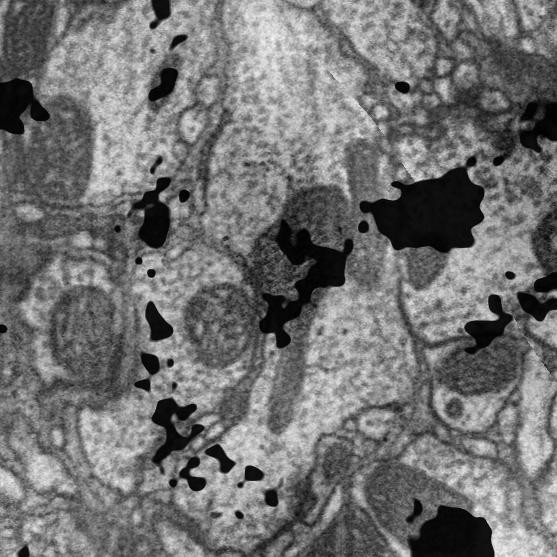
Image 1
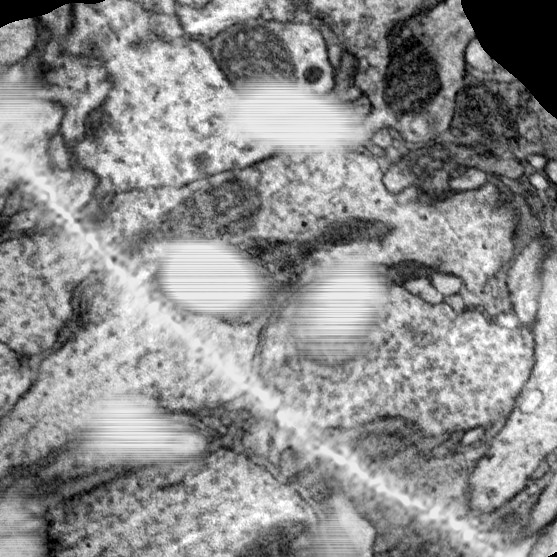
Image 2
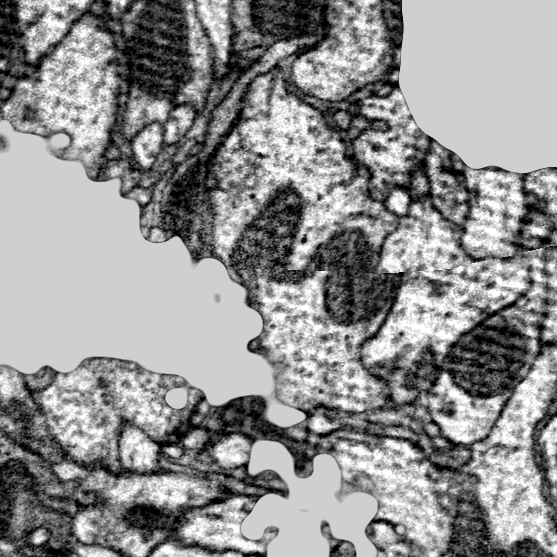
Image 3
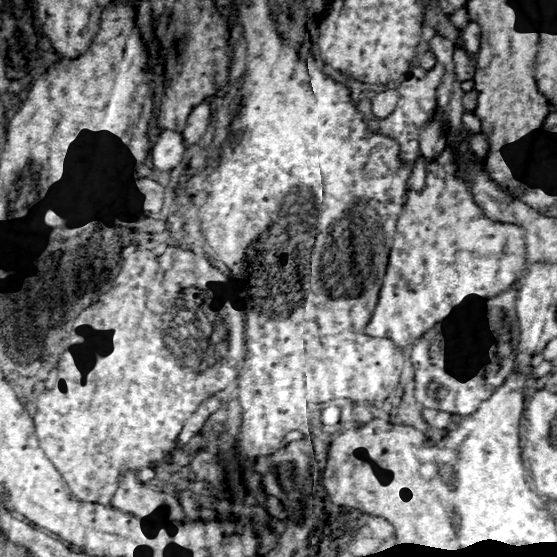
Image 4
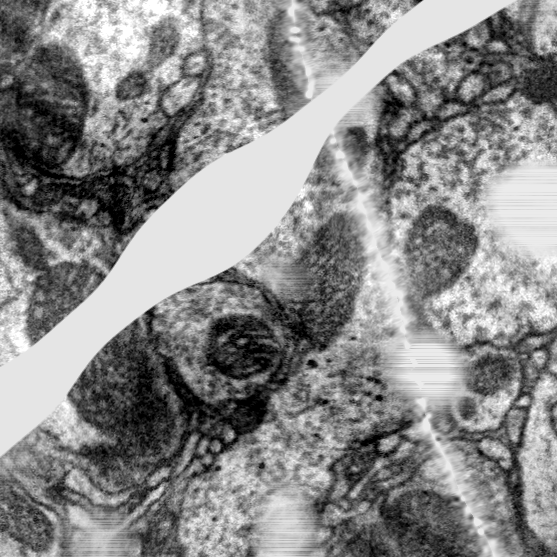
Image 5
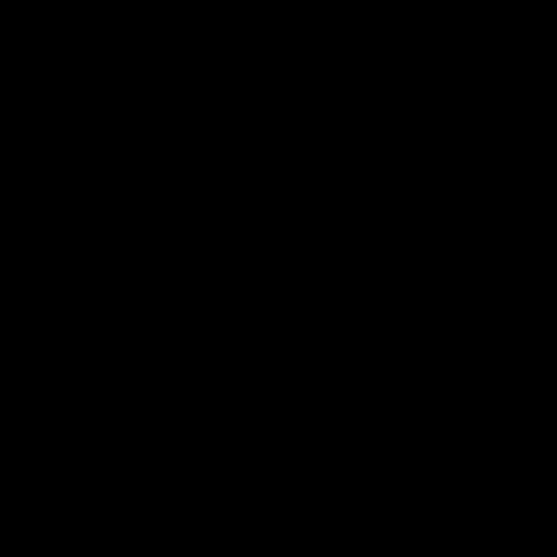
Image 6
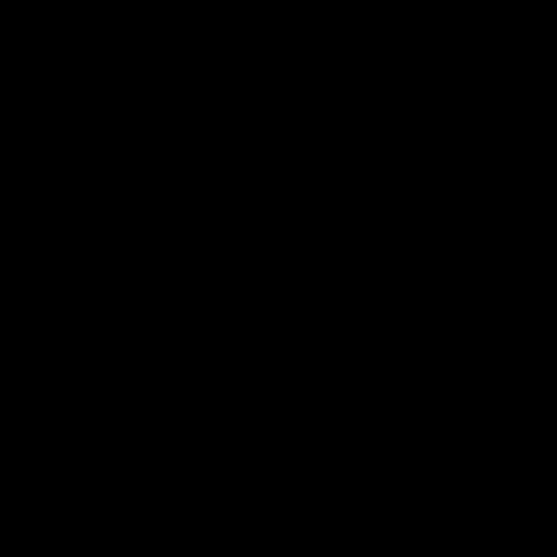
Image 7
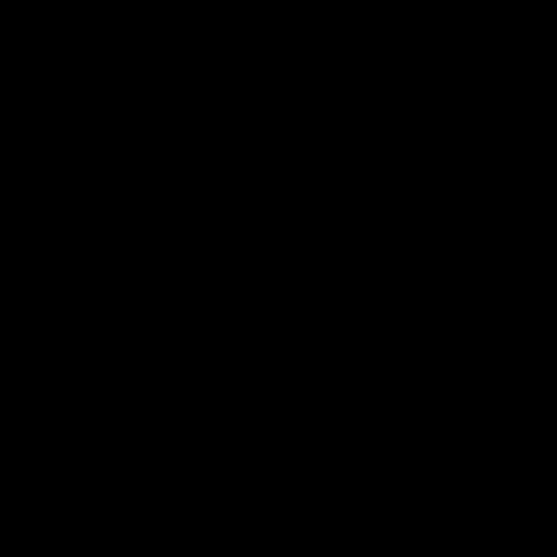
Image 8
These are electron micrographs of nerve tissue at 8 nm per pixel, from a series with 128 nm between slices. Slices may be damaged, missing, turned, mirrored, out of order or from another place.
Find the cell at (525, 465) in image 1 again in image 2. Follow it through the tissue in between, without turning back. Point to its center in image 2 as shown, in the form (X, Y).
(234, 2)

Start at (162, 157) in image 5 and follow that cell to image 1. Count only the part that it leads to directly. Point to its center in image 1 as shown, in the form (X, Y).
(199, 192)

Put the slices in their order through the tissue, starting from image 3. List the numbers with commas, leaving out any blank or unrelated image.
3, 4, 2, 1, 5

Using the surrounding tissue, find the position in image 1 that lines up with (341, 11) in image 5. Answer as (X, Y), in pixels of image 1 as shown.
(341, 17)

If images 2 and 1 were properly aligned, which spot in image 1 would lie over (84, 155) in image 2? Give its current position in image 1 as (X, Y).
(451, 148)

